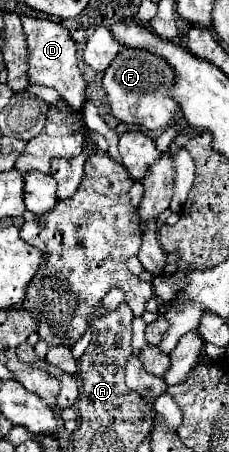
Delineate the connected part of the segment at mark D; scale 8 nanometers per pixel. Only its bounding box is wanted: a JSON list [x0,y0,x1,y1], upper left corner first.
[21,18,87,112]

